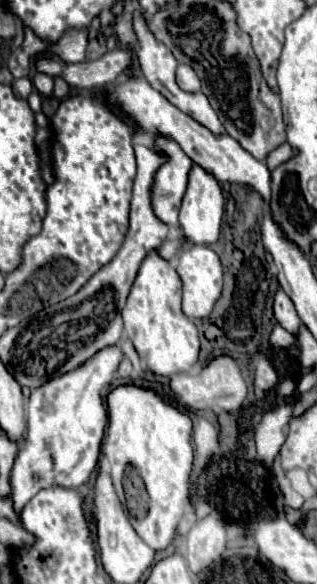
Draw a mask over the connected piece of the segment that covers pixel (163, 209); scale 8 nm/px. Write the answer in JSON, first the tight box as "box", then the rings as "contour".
{"box":[150,134,192,226],"contour":[[[162,134],[154,136],[152,150],[168,158],[154,174],[154,182],[150,188],[152,210],[166,226],[178,226],[178,210],[186,192],[192,160],[172,138]]]}

